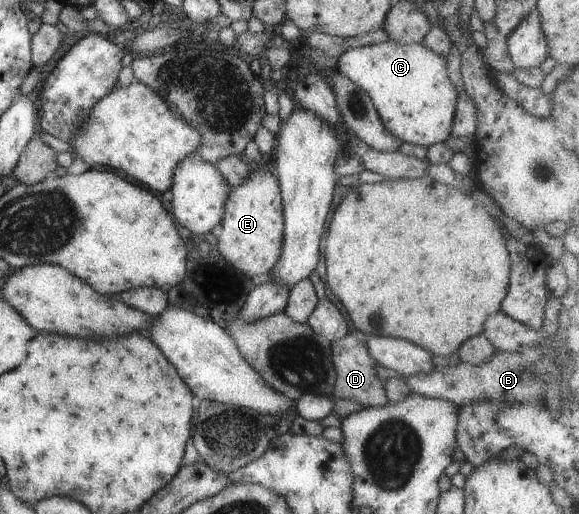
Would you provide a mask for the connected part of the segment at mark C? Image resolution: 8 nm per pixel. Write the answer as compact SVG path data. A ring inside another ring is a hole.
M388 40L381 44L350 48L338 57L334 69L353 80L359 88L362 88L370 96L386 129L403 142L410 141L410 143L420 145L420 147L430 147L445 142L452 134L455 105L459 93L450 79L447 61L436 52L428 49L423 43L400 45Z

